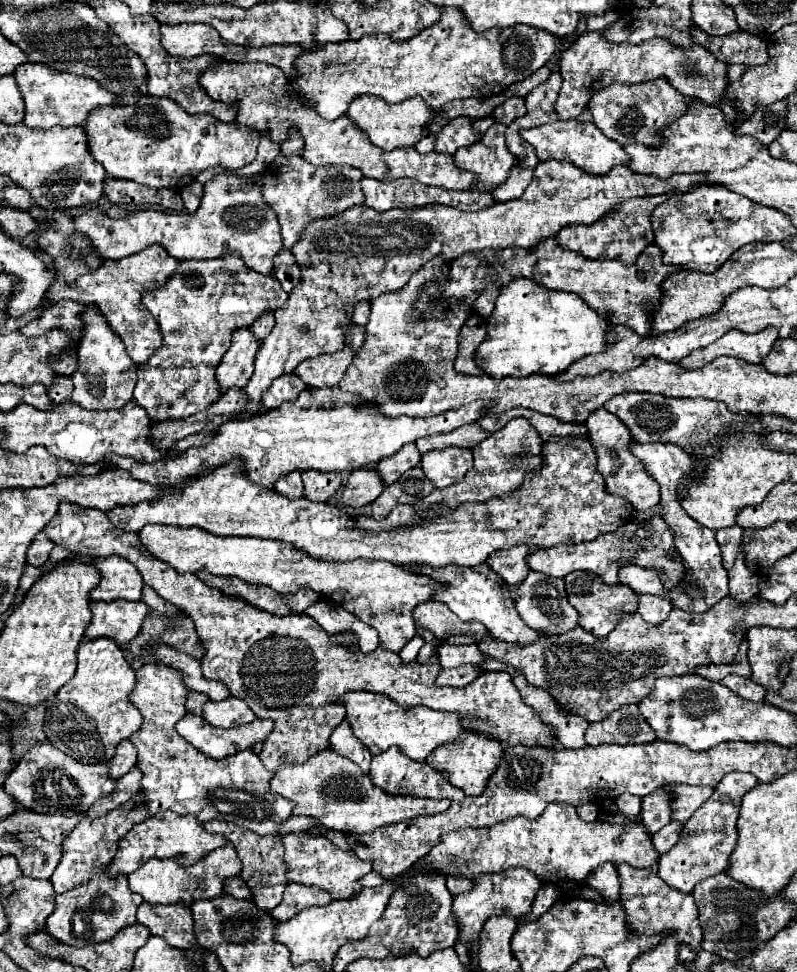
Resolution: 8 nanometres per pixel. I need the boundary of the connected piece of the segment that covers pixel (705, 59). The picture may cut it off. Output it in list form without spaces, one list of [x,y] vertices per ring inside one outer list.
[[[586,31],[576,39],[576,43],[568,51],[562,53],[560,71],[564,77],[564,85],[560,89],[560,95],[554,107],[556,107],[558,119],[564,119],[564,121],[578,117],[586,109],[594,91],[608,87],[612,81],[644,83],[658,77],[668,79],[668,83],[676,87],[676,91],[682,93],[684,97],[700,99],[704,103],[720,107],[726,119],[730,121],[740,119],[736,107],[724,99],[724,91],[728,85],[726,63],[718,61],[702,45],[674,47],[668,39],[650,39],[640,45],[608,43],[606,39],[602,39],[602,31]]]

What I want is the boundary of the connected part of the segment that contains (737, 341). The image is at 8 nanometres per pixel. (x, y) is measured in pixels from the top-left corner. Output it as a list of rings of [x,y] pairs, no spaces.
[[[766,327],[750,335],[740,331],[730,331],[724,337],[720,337],[716,343],[694,351],[678,365],[682,369],[700,369],[720,355],[736,357],[746,363],[762,363],[762,359],[772,351],[776,341],[778,341],[778,331],[774,331],[774,327]]]

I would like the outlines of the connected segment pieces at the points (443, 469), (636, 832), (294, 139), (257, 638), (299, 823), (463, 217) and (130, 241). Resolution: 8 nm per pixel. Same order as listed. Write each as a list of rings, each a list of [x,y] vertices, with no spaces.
[[[462,447],[434,449],[422,455],[420,467],[426,473],[426,477],[434,483],[434,487],[444,489],[462,481],[462,477],[470,471],[472,451]]]
[[[550,803],[544,813],[536,819],[524,819],[524,817],[514,817],[514,819],[506,819],[502,823],[496,823],[492,827],[484,827],[484,829],[462,829],[462,831],[452,831],[448,835],[442,837],[442,843],[438,843],[428,857],[424,857],[422,861],[418,861],[414,867],[430,867],[432,871],[446,875],[466,875],[468,879],[476,879],[480,873],[500,873],[512,867],[524,867],[532,873],[536,873],[540,877],[540,881],[544,885],[548,883],[560,883],[560,879],[574,879],[574,881],[584,881],[590,871],[594,871],[598,865],[610,861],[610,863],[628,863],[632,867],[650,867],[652,863],[658,861],[658,853],[652,845],[652,837],[646,833],[644,825],[638,823],[634,827],[626,827],[626,825],[612,825],[612,823],[602,823],[602,821],[594,821],[594,823],[584,823],[578,815],[576,809],[572,805],[566,803]]]
[[[290,131],[290,137],[280,145],[282,147],[282,155],[302,155],[302,137],[298,135],[298,131]]]
[[[62,503],[58,515],[46,525],[44,533],[56,545],[68,549],[70,553],[74,553],[78,557],[96,559],[96,557],[118,555],[118,557],[128,559],[130,563],[136,565],[136,569],[140,571],[146,585],[154,587],[154,591],[160,597],[164,597],[166,601],[170,601],[172,605],[182,609],[194,621],[196,633],[200,635],[202,645],[206,649],[206,655],[200,661],[204,677],[224,683],[228,687],[230,695],[244,699],[248,703],[248,707],[256,713],[258,719],[274,719],[276,727],[270,733],[270,737],[264,741],[264,747],[262,747],[262,753],[260,753],[260,759],[270,773],[276,773],[276,769],[284,761],[286,763],[304,763],[306,759],[314,757],[316,751],[328,749],[332,731],[342,723],[342,719],[346,715],[344,705],[334,703],[334,699],[342,697],[346,691],[358,691],[358,689],[386,695],[388,699],[392,699],[400,707],[424,705],[424,707],[430,707],[430,709],[456,713],[456,715],[462,717],[464,729],[472,729],[476,733],[482,733],[490,739],[506,743],[508,747],[514,747],[514,745],[544,747],[544,749],[556,749],[558,747],[558,739],[554,737],[552,727],[548,723],[544,723],[540,719],[540,715],[522,701],[518,689],[514,687],[514,683],[510,679],[510,673],[506,673],[506,671],[500,671],[500,673],[486,671],[476,681],[472,681],[470,685],[466,685],[462,689],[440,687],[440,685],[436,685],[436,677],[442,669],[440,663],[438,663],[438,655],[434,655],[426,663],[418,663],[418,661],[404,663],[398,653],[386,651],[384,647],[378,647],[376,651],[364,655],[358,649],[356,641],[354,641],[354,649],[346,649],[342,645],[330,645],[330,635],[312,617],[308,617],[304,613],[292,613],[288,617],[276,617],[276,615],[270,615],[266,611],[254,609],[240,599],[228,597],[228,595],[220,593],[218,589],[210,589],[208,585],[200,583],[200,579],[194,573],[180,575],[168,563],[154,559],[142,547],[136,533],[126,533],[126,531],[114,527],[106,519],[106,513],[102,513],[98,509],[82,509],[82,507],[76,507],[72,503]]]
[[[290,817],[286,819],[286,823],[282,823],[282,827],[278,827],[278,835],[288,835],[294,831],[306,831],[308,825],[318,823],[318,819],[312,817]]]
[[[550,159],[536,165],[532,183],[520,199],[496,203],[494,207],[476,213],[458,211],[446,205],[378,213],[366,205],[358,205],[334,217],[316,219],[302,231],[298,243],[292,247],[292,255],[300,265],[302,285],[296,285],[284,307],[274,311],[276,325],[262,341],[256,355],[256,371],[244,387],[248,407],[254,409],[262,401],[262,391],[268,389],[276,377],[292,373],[304,359],[340,351],[346,345],[346,329],[352,323],[354,305],[402,289],[412,273],[436,255],[450,261],[466,251],[482,251],[488,247],[522,247],[530,251],[542,239],[554,237],[566,225],[590,225],[598,221],[626,199],[674,191],[686,193],[702,181],[704,177],[698,173],[658,179],[654,175],[638,175],[624,165],[614,167],[608,175],[596,177],[572,163]]]
[[[214,175],[214,179],[204,185],[204,197],[196,213],[172,215],[154,209],[138,209],[128,211],[124,219],[110,219],[104,209],[86,209],[74,215],[74,229],[90,239],[102,259],[114,261],[134,255],[150,245],[162,245],[174,259],[214,259],[236,251],[252,271],[272,275],[272,259],[282,249],[278,219],[262,201],[260,175]]]

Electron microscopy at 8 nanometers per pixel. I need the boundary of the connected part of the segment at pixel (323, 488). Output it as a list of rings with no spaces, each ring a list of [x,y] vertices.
[[[304,471],[304,497],[316,503],[332,499],[342,489],[342,475],[334,473],[320,473],[320,471]]]

